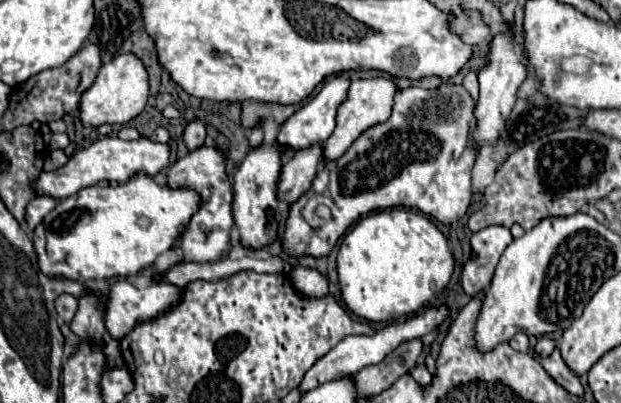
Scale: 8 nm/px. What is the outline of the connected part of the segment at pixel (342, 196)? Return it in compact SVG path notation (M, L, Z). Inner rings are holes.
M441 84L435 90L425 88L407 88L395 94L395 104L389 120L367 128L339 158L337 162L325 162L311 188L291 206L287 228L285 228L285 250L293 256L327 256L331 248L337 244L339 236L361 218L361 214L369 214L371 210L385 208L415 208L425 216L439 220L441 224L457 222L471 204L471 168L477 160L477 152L473 150L473 116L475 102L467 94L463 86L457 84ZM325 204L331 208L331 218L323 220L315 214L315 208Z

